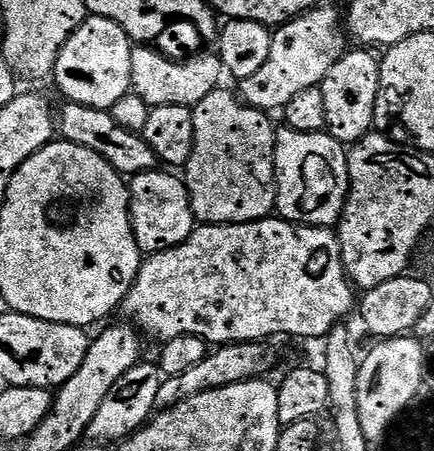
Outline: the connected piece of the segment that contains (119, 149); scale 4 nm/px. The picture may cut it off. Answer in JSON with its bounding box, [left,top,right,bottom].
[56,101,159,177]

